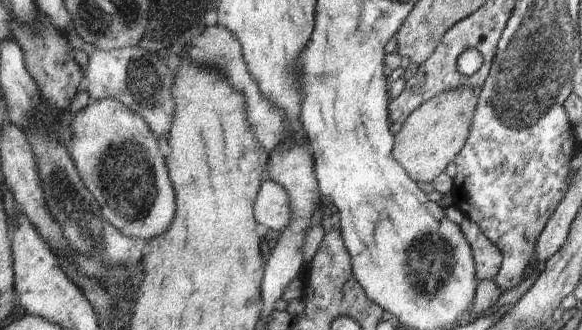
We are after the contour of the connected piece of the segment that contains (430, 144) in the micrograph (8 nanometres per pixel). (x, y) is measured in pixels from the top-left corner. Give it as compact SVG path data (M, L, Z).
M468 86L436 94L414 110L401 131L395 134L396 145L392 156L416 183L432 183L463 149L471 133L477 94L478 90Z

